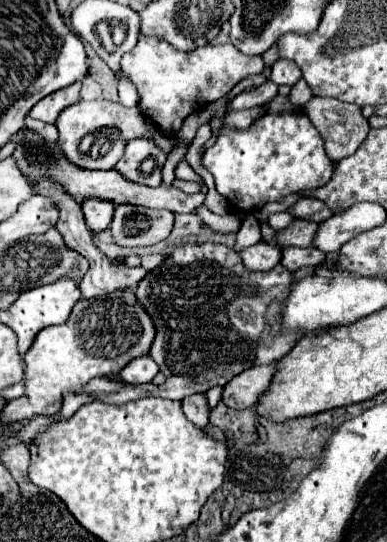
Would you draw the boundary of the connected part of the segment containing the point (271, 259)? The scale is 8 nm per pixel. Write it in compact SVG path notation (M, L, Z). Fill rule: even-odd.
M259 241L259 243L251 245L251 247L241 249L239 257L241 257L245 269L251 269L251 271L269 271L269 269L273 269L279 263L281 249L265 243L265 241Z

